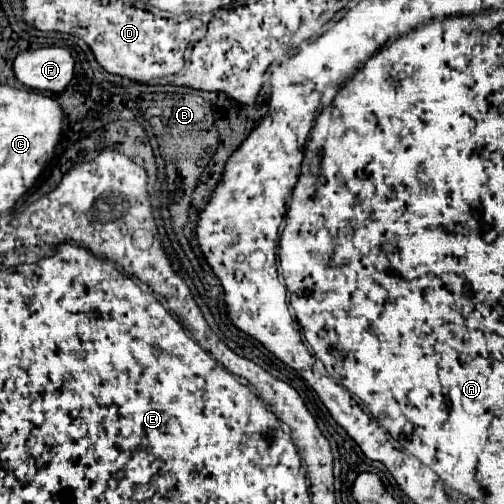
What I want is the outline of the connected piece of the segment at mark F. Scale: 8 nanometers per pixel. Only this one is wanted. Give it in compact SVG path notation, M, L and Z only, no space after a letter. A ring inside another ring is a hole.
M45 47L29 53L21 53L15 59L17 79L37 91L61 93L73 79L73 57L61 47Z

